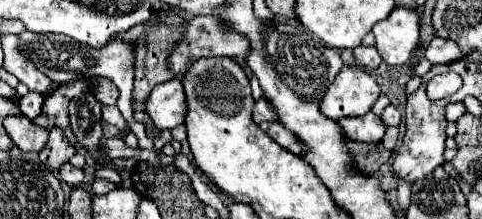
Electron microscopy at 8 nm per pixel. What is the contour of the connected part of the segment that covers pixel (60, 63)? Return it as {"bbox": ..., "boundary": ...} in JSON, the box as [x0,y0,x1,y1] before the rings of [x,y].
{"bbox":[20,32,155,150],"boundary":[[[22,32],[20,34],[20,50],[24,54],[28,54],[28,60],[34,62],[34,66],[42,74],[46,74],[54,84],[62,84],[62,82],[72,80],[72,78],[88,78],[88,76],[102,76],[102,78],[112,80],[118,86],[118,90],[120,90],[116,106],[120,108],[122,116],[124,116],[132,132],[137,136],[139,147],[155,150],[154,143],[147,136],[144,125],[134,119],[132,104],[130,104],[130,98],[132,98],[132,78],[134,78],[134,48],[132,46],[112,40],[110,44],[106,44],[102,48],[92,48],[92,46],[82,44],[82,42],[74,42],[72,38],[66,38],[62,34]]]}

